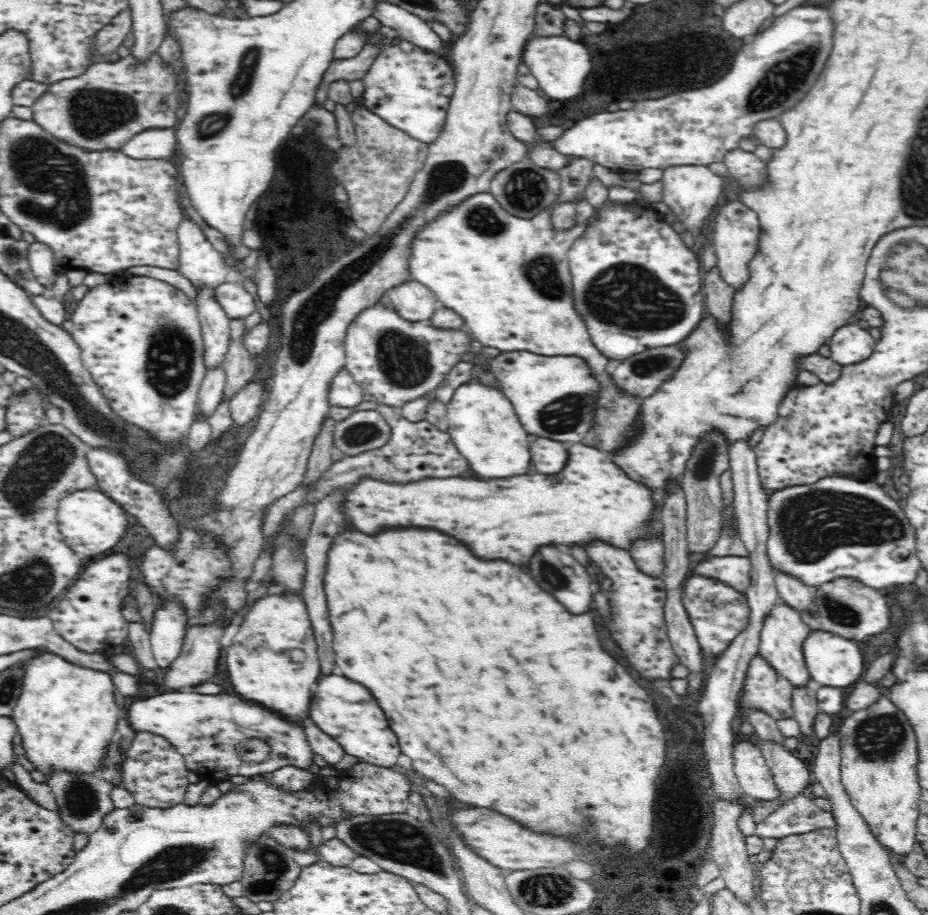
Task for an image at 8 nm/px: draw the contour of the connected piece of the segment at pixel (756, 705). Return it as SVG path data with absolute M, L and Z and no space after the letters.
M759 656L751 658L746 678L743 682L743 693L739 699L739 706L748 712L765 712L776 721L793 717L791 696L794 686L788 679L781 676L768 662Z

